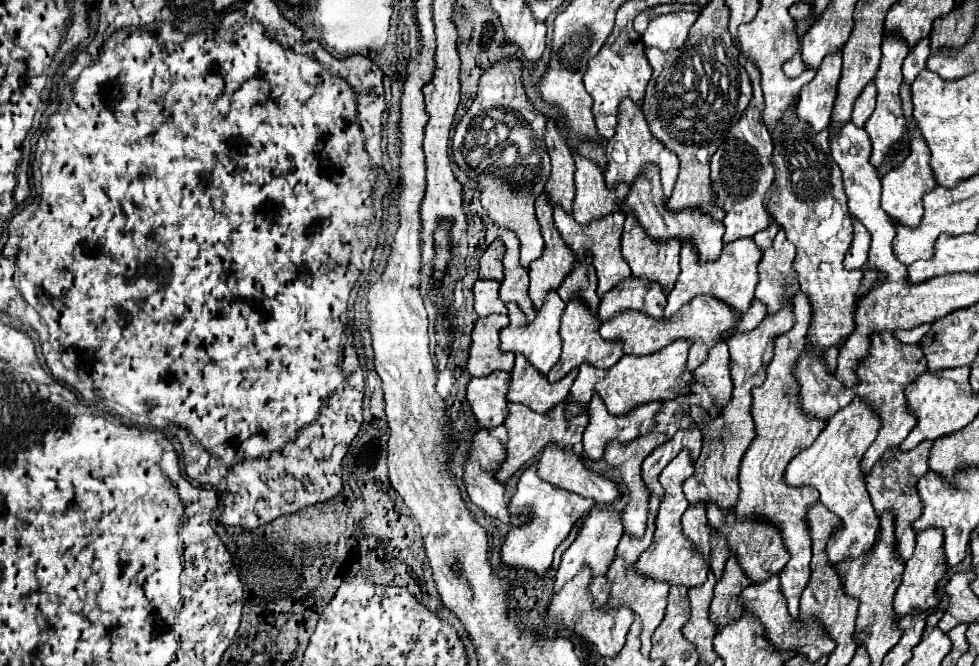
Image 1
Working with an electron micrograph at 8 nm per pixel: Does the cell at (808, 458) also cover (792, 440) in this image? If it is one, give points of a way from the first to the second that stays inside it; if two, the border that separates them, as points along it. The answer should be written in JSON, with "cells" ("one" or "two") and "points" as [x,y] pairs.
{"cells":"two","points":[[784,473],[791,459],[796,457],[804,448],[811,446],[815,439],[819,437],[821,431]]}

